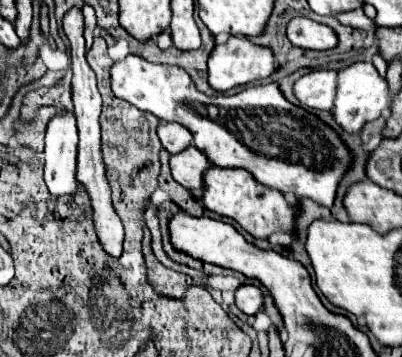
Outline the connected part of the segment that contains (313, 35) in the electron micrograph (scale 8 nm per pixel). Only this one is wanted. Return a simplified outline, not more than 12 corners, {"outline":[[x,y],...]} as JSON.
{"outline":[[308,17],[288,23],[286,35],[302,49],[334,49],[328,25]]}

